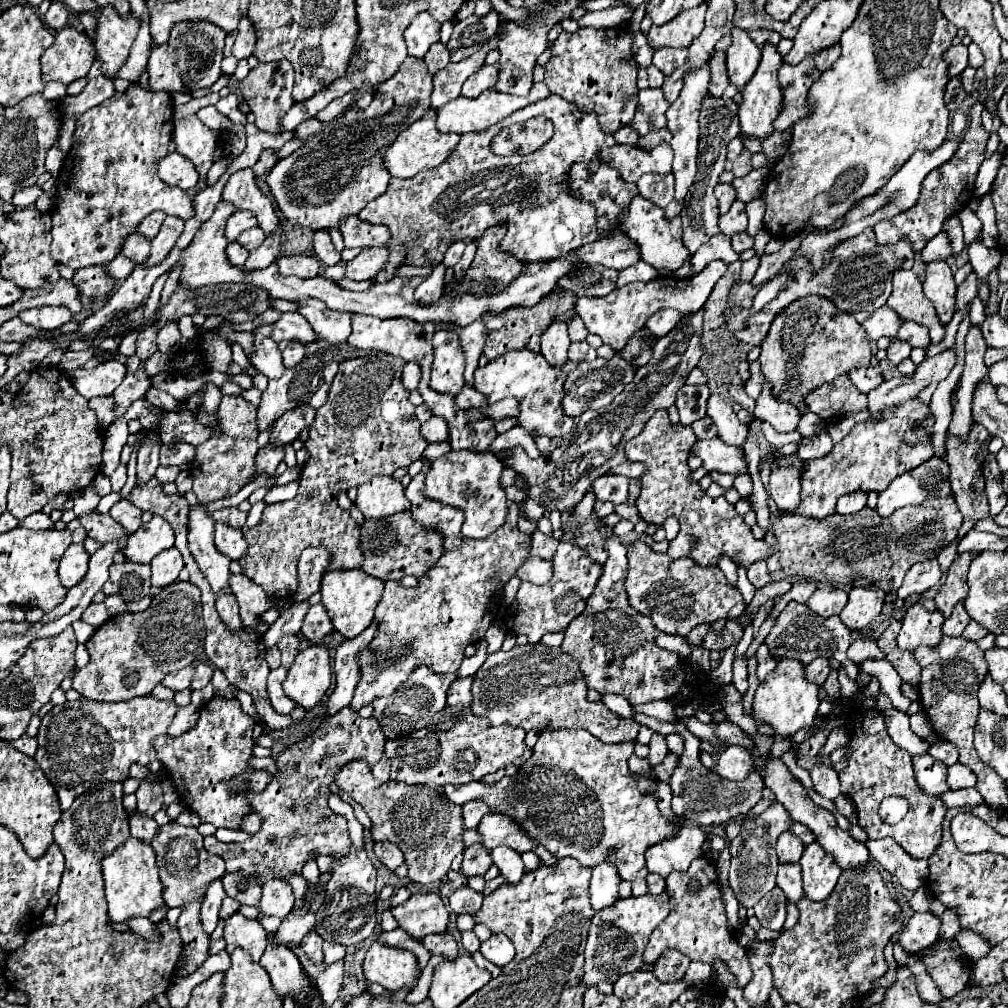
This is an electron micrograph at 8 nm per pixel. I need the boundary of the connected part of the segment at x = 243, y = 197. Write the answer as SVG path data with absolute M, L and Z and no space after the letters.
M250 168L238 170L228 178L222 200L234 204L238 210L250 210L258 218L258 226L264 230L266 236L274 234L274 230L280 226L280 218L276 216L272 202L256 186Z

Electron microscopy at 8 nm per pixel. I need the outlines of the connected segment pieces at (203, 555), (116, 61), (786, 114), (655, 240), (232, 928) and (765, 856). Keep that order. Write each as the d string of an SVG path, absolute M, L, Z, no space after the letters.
M198 506L190 510L190 532L188 532L188 548L198 562L200 572L210 582L214 592L230 590L230 558L220 554L212 540L214 522L212 518Z
M112 6L100 8L96 22L96 34L92 38L96 58L102 62L102 74L106 78L114 78L116 72L126 64L142 22L134 14L130 14L130 18L122 18Z
M806 56L800 64L794 64L794 66L788 66L788 62L782 60L778 82L782 88L784 106L778 118L774 120L774 130L786 130L796 120L806 116L806 94L818 76L820 72L814 66L810 56Z
M640 198L640 202L634 202L634 208L630 206L626 216L620 218L618 228L622 232L626 232L640 246L644 262L654 266L656 270L676 270L690 256L690 252L682 244L682 224L680 224L680 218L676 216L674 220L666 220L664 218L664 210L654 206L648 200L642 202L642 198Z
M236 912L230 918L226 918L224 940L226 952L242 948L252 956L252 962L260 962L260 956L264 954L268 944L268 932L262 928L258 920L248 920Z
M774 802L766 812L762 812L756 818L750 818L742 824L738 836L730 842L732 852L732 866L730 866L730 886L738 898L740 904L746 908L752 908L758 904L758 900L770 892L776 886L776 870L778 870L778 856L776 856L776 838L788 830L790 816L786 814L784 806Z

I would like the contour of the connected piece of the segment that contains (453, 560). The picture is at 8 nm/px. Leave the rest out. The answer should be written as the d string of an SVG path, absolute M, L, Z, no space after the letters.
M512 502L504 526L484 540L464 538L460 548L444 552L416 588L404 588L396 580L386 582L376 608L380 630L358 656L362 678L350 702L354 712L380 696L392 694L416 666L428 666L438 674L458 672L464 648L484 638L484 632L496 620L504 584L528 558L532 538L518 530L516 516L518 506Z

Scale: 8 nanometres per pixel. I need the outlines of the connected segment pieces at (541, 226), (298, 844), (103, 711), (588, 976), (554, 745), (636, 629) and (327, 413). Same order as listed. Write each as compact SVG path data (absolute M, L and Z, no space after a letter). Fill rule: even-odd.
M550 94L544 100L538 100L534 104L528 104L516 112L512 112L508 118L502 122L482 130L482 134L464 134L452 152L452 156L442 162L440 166L434 166L430 170L424 170L416 174L414 178L392 178L390 186L386 188L386 194L380 194L378 198L370 200L362 210L360 210L360 220L370 222L370 224L384 224L390 228L390 258L384 266L384 270L374 278L378 282L388 282L394 274L394 270L400 264L412 264L412 266L422 266L426 260L434 260L438 264L442 260L444 250L448 248L450 242L454 240L464 240L470 238L474 240L476 236L482 236L486 228L506 224L508 232L502 240L502 250L514 254L520 262L542 262L550 258L560 258L566 256L570 250L580 248L588 242L598 240L596 232L596 210L592 204L584 204L578 198L572 198L566 190L566 170L574 162L590 162L594 158L606 162L608 166L614 166L624 180L628 182L638 182L638 178L644 172L672 172L672 156L674 152L670 150L668 144L656 146L654 150L640 150L638 146L624 146L616 144L610 136L608 144L608 134L602 132L598 126L598 116L596 114L586 114L584 110L578 110L572 102L566 102L560 96ZM534 116L544 116L552 120L554 124L554 136L546 146L540 150L528 154L528 156L516 156L516 158L506 158L506 156L496 156L490 150L492 138L506 126L506 122L524 122Z
M348 706L334 716L328 716L316 732L272 756L278 772L272 774L270 784L262 792L254 794L246 786L244 778L234 778L234 782L230 782L230 790L238 790L238 794L250 802L252 812L262 818L262 826L246 842L226 844L216 836L206 836L206 852L222 856L222 860L230 864L230 874L244 878L256 874L262 886L268 878L280 878L282 872L302 874L310 856L346 856L350 852L346 818L328 808L328 796L332 794L330 784L336 782L336 772L346 766L346 762L364 760L368 766L374 766L382 758L384 742L386 736L382 734L376 718L362 718Z
M148 694L146 698L130 698L130 702L94 702L86 698L78 698L74 702L64 702L54 706L40 724L38 730L38 752L34 760L42 768L44 776L52 782L60 808L68 810L82 792L90 790L92 786L100 782L124 782L128 778L128 770L132 764L150 764L156 760L152 740L158 734L166 734L168 726L172 724L176 716L176 704L174 702L162 702Z
M644 894L638 898L630 898L630 900L620 898L612 906L598 910L592 918L590 932L588 932L582 982L586 986L596 986L604 980L610 980L614 984L622 974L640 970L640 966L644 964L642 952L648 944L648 938L652 930L666 918L668 910L670 910L668 894L658 894L658 896Z
M546 730L540 734L532 756L524 762L522 768L514 776L504 776L502 780L486 786L482 782L468 784L446 784L444 792L456 804L464 804L468 800L482 800L496 814L510 816L522 830L536 842L536 846L544 846L556 858L574 858L582 862L586 868L596 868L604 862L614 864L618 874L626 882L644 880L648 874L644 854L654 842L662 842L668 836L678 834L682 824L668 822L662 818L658 810L658 798L654 792L646 792L654 788L658 782L646 776L636 776L628 768L628 758L634 754L634 742L620 744L604 744L598 738L590 736L586 730Z
M596 516L596 524L598 532L606 534L604 550L608 552L608 560L602 566L604 572L594 594L590 594L586 602L586 610L564 630L560 650L578 660L588 688L600 694L622 694L634 706L652 700L676 700L682 688L688 688L690 694L718 694L712 690L712 680L706 680L710 678L706 672L684 662L678 652L664 650L656 644L656 626L648 616L638 614L626 600L626 590L622 586L628 566L626 546L600 516Z
M372 352L372 354L364 356L364 358L354 358L354 360L344 360L344 362L340 362L340 370L338 370L334 382L330 384L328 400L324 402L324 406L320 406L320 408L316 410L314 426L310 426L308 440L304 442L304 448L308 450L310 460L308 460L308 462L304 464L304 468L302 468L302 474L300 474L300 480L298 480L298 484L300 484L300 486L298 486L298 494L296 494L292 500L268 504L268 506L264 508L264 512L262 512L260 522L258 522L254 528L250 528L250 530L244 532L244 538L246 538L246 542L248 542L248 554L240 560L240 564L242 564L242 568L244 568L244 576L248 576L248 578L250 578L252 582L256 582L258 586L262 586L264 592L266 592L268 596L272 596L274 600L288 600L286 596L292 596L292 594L298 590L298 574L296 574L298 570L296 570L296 564L298 564L300 552L302 552L304 548L308 548L308 546L314 546L314 548L328 548L330 552L334 552L334 562L332 562L334 570L360 568L360 566L362 566L362 558L364 558L362 548L360 548L360 528L358 528L356 520L350 516L350 512L348 512L348 510L342 510L342 508L338 506L338 494L340 494L340 492L348 492L348 488L360 486L362 482L366 482L366 480L370 480L370 478L374 478L374 476L392 474L394 470L406 468L406 466L410 466L412 462L416 462L416 460L422 458L422 452L424 452L424 448L426 448L428 442L420 436L420 422L416 420L414 406L408 402L408 390L406 390L406 388L402 386L402 382L400 382L402 366L404 366L404 360L394 358L394 356L390 356L390 354L384 354L384 352Z

